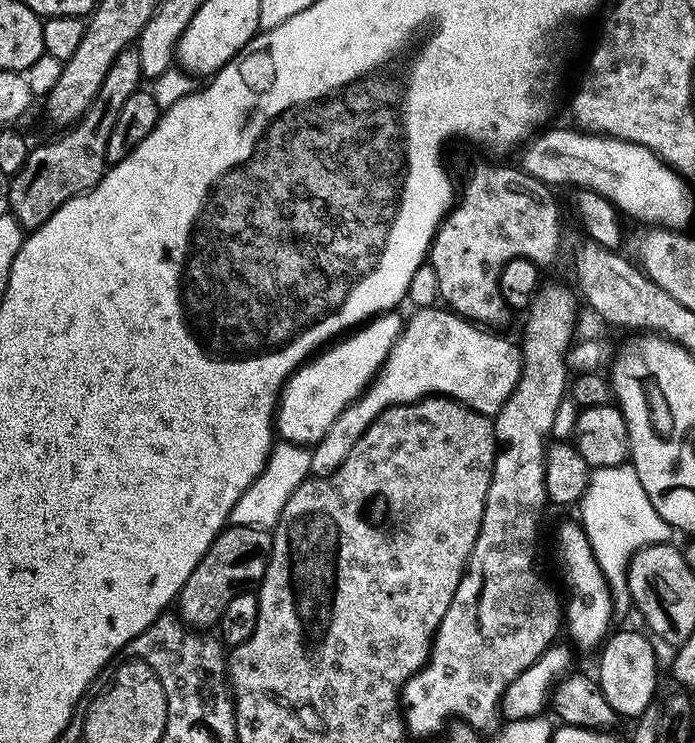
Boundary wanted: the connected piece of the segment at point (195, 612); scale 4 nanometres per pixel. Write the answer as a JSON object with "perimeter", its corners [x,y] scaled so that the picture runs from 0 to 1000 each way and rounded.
{"perimeter":[[[334,705],[317,716],[308,729],[291,746],[285,762],[268,778],[256,803],[256,828],[272,845],[305,848],[315,841],[319,821],[325,821],[325,810],[348,795],[373,787],[383,773],[383,762],[388,756],[391,739],[391,717],[383,711],[361,711],[347,705]]]}

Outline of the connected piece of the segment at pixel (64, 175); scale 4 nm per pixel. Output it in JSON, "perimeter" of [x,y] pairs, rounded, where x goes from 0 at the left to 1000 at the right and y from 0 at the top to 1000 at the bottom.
{"perimeter":[[[194,62],[178,65],[176,73],[164,78],[158,94],[153,94],[153,105],[147,105],[147,116],[141,116],[141,127],[135,127],[135,137],[129,137],[118,159],[96,175],[88,176],[92,178],[88,183],[81,183],[53,199],[50,195],[42,203],[37,223],[32,223],[32,229],[26,229],[26,234],[10,244],[10,279],[32,306],[37,310],[56,310],[95,272],[141,250],[157,225],[153,191],[158,191],[158,175],[164,175],[164,164],[170,164],[170,152],[181,132],[203,122],[206,108],[199,67]]]}

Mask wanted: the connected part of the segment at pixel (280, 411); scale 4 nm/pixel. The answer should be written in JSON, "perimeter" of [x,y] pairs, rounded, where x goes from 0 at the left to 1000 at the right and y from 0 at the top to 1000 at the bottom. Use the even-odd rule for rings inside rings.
{"perimeter":[[[565,417],[537,425],[534,431],[519,436],[517,441],[502,445],[494,455],[473,462],[465,471],[439,485],[409,513],[409,521],[403,525],[403,541],[397,545],[394,567],[396,580],[404,594],[417,598],[453,600],[469,584],[469,579],[475,579],[475,573],[481,573],[481,563],[486,563],[486,557],[492,557],[492,552],[498,546],[508,544],[524,529],[524,524],[535,515],[535,510],[541,507],[541,502],[555,487],[561,471],[570,464],[578,440],[578,425],[576,431],[573,421],[574,419]]]}

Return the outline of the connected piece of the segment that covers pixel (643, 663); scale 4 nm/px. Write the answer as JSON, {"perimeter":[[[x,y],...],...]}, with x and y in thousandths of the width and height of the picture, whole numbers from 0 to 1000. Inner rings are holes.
{"perimeter":[[[886,848],[868,863],[862,873],[863,895],[855,908],[863,917],[872,945],[883,950],[888,965],[919,966],[931,953],[940,952],[944,937],[944,919],[950,915],[950,894],[944,890],[944,872],[925,856],[925,849],[896,851]]]}

